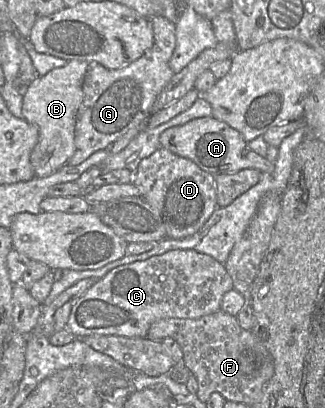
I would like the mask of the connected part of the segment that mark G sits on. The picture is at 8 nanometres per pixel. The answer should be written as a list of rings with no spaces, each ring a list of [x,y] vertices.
[[[162,16],[149,19],[153,30],[153,45],[139,59],[111,70],[97,62],[89,62],[83,81],[83,102],[77,113],[75,153],[68,161],[78,166],[97,151],[107,147],[130,129],[145,125],[153,113],[153,105],[173,77],[169,61],[176,45],[176,23]]]

